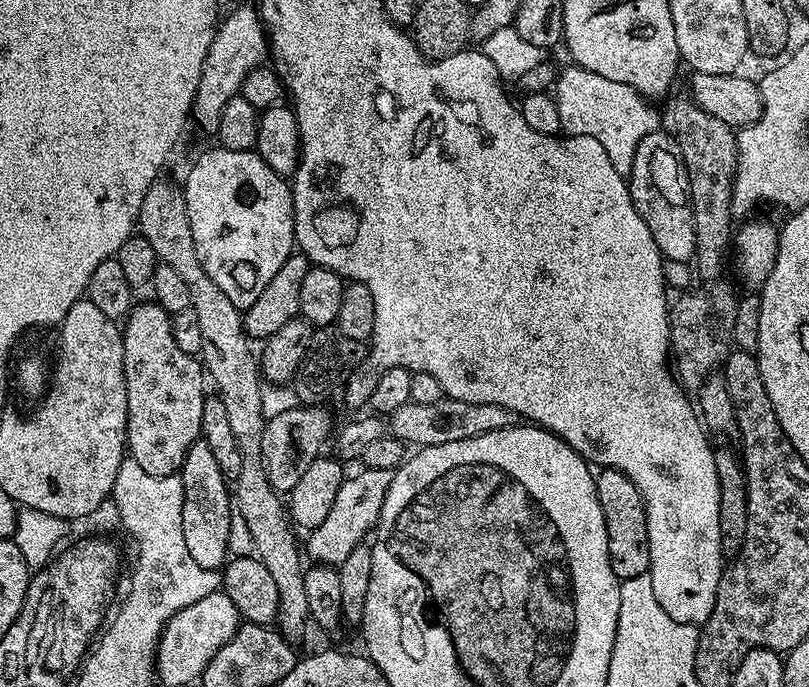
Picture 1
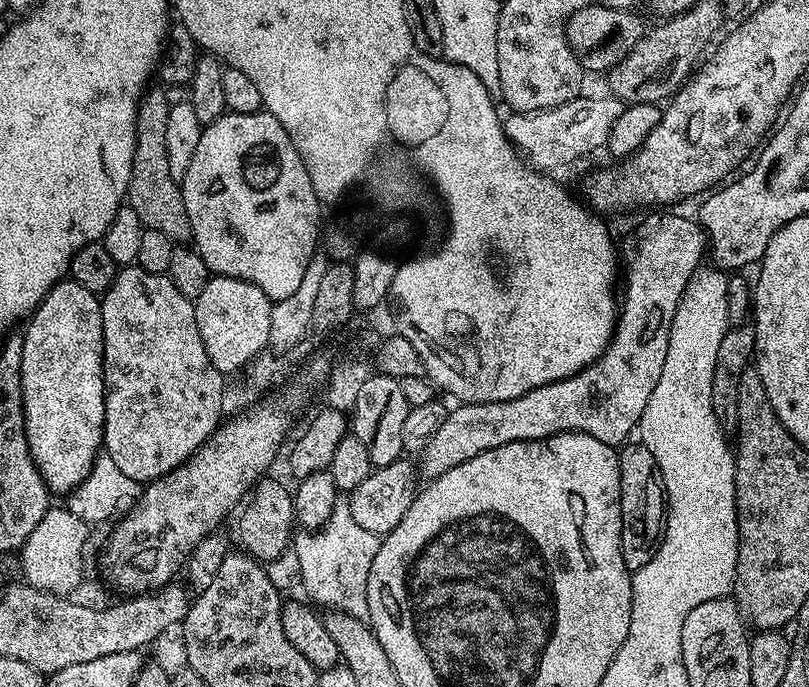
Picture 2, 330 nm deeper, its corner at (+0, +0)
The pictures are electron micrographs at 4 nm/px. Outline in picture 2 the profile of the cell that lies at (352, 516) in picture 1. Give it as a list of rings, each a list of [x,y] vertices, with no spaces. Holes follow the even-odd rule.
[[[656,210],[648,216],[632,233],[628,236],[624,248],[622,244],[622,299],[618,304],[618,315],[616,317],[616,329],[612,331],[612,340],[606,346],[606,350],[602,353],[593,364],[588,364],[578,374],[574,374],[565,380],[558,382],[550,382],[538,386],[538,390],[530,390],[526,394],[522,394],[513,400],[506,402],[490,402],[489,404],[465,404],[461,403],[460,408],[452,408],[448,417],[442,422],[442,426],[438,426],[434,438],[430,438],[430,442],[426,442],[426,446],[418,453],[418,472],[425,481],[437,480],[442,474],[446,474],[446,470],[454,470],[454,466],[462,466],[462,462],[470,462],[470,458],[478,458],[478,454],[482,454],[491,448],[498,446],[506,446],[506,442],[518,442],[519,440],[545,440],[551,436],[557,436],[563,432],[585,432],[594,438],[598,438],[598,442],[603,444],[611,444],[620,446],[629,439],[628,436],[637,431],[642,414],[646,410],[646,402],[650,402],[650,398],[654,394],[654,386],[658,386],[658,378],[662,378],[662,366],[666,366],[666,346],[670,342],[670,326],[674,322],[674,314],[680,305],[682,294],[686,290],[686,286],[690,282],[690,278],[694,275],[697,268],[701,267],[703,258],[706,256],[706,233],[695,219],[692,220],[688,216],[675,216],[672,210]]]

